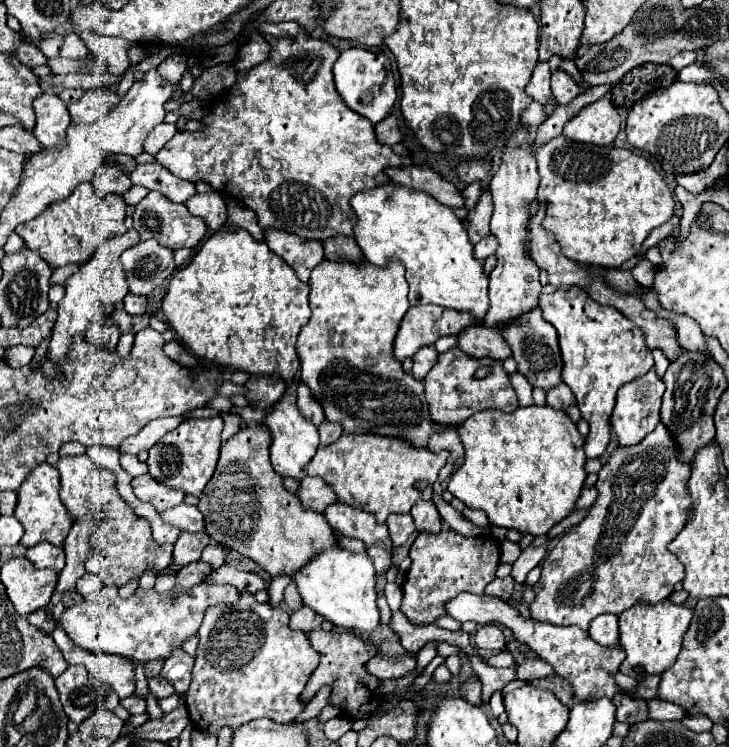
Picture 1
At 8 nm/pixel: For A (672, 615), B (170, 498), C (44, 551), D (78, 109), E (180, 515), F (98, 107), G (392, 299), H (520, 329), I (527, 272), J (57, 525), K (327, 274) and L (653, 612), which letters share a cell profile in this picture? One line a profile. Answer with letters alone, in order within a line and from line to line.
A L
B
C
D F
E
G K
H
I
J

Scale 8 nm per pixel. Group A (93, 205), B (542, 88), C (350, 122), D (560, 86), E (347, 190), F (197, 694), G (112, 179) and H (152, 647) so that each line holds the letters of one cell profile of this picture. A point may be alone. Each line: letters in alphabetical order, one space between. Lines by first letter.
A
B
C E
D
F
G
H

